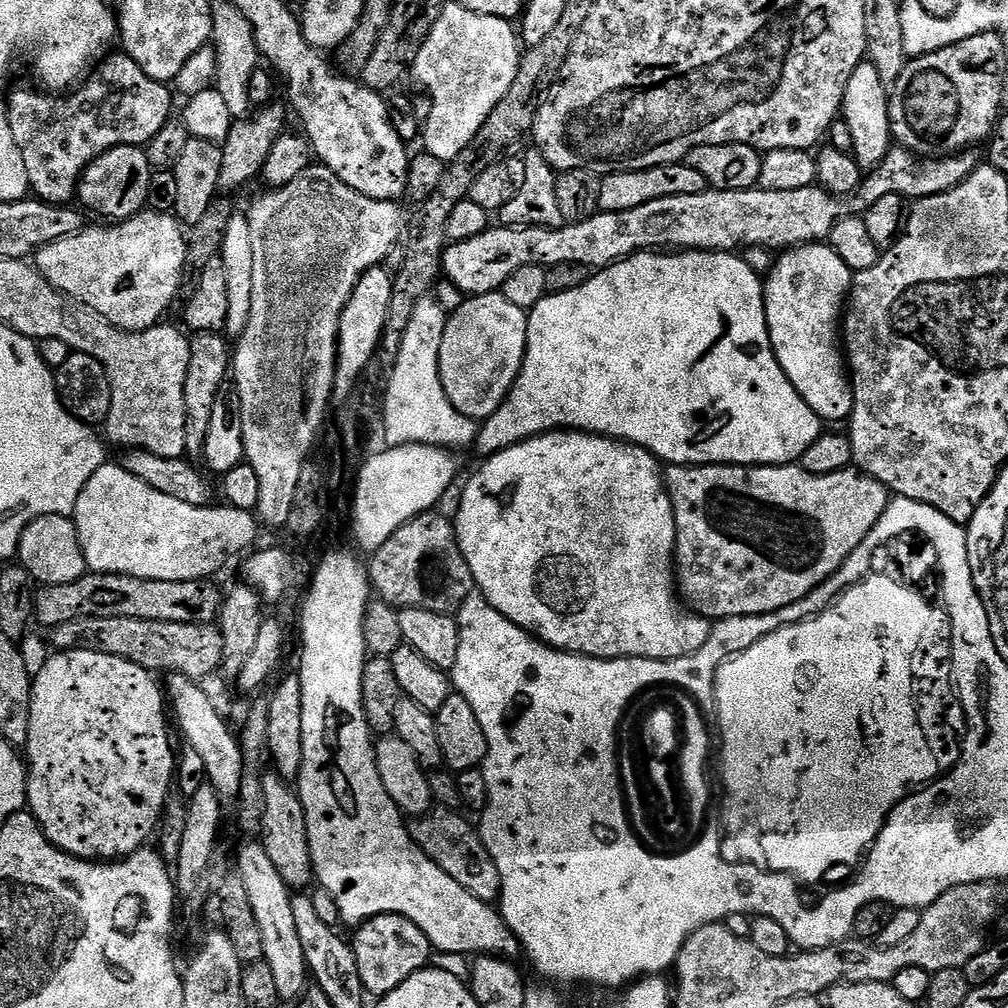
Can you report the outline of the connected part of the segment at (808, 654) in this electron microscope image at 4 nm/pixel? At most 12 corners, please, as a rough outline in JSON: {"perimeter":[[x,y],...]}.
{"perimeter":[[869,574],[716,671],[739,859],[861,863],[966,731]]}

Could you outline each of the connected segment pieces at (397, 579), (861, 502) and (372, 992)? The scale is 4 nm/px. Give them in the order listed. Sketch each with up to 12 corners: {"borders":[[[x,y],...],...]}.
{"borders":[[[407,520],[367,561],[393,608],[459,613],[473,595],[453,521]],[[795,463],[666,472],[681,601],[806,598],[890,493]],[[398,914],[350,940],[369,997],[429,967],[432,943]]]}

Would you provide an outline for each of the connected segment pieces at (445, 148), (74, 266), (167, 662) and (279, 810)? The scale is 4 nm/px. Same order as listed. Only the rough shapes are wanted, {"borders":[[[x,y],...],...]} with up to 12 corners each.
{"borders":[[[445,3],[410,69],[423,147],[470,146],[518,74],[513,21]],[[145,210],[41,248],[50,286],[116,328],[161,323],[186,232]],[[78,618],[51,629],[71,648],[204,682],[222,662],[215,623]],[[275,774],[260,785],[258,842],[289,890],[313,883],[306,814]]]}

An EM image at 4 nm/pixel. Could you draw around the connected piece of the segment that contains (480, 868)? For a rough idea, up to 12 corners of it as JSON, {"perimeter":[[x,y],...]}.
{"perimeter":[[456,810],[413,819],[417,846],[462,890],[499,901],[494,858]]}

